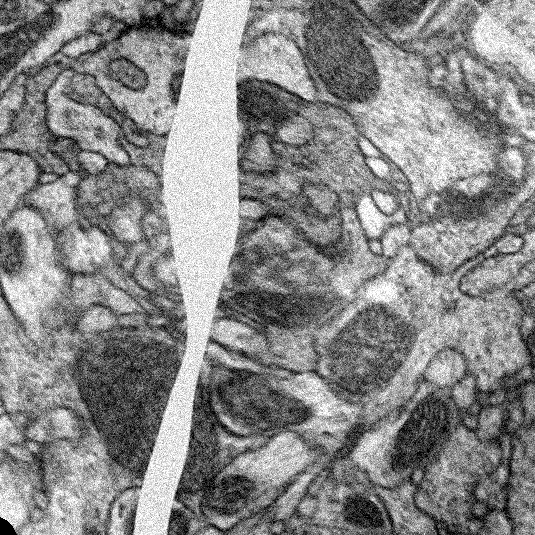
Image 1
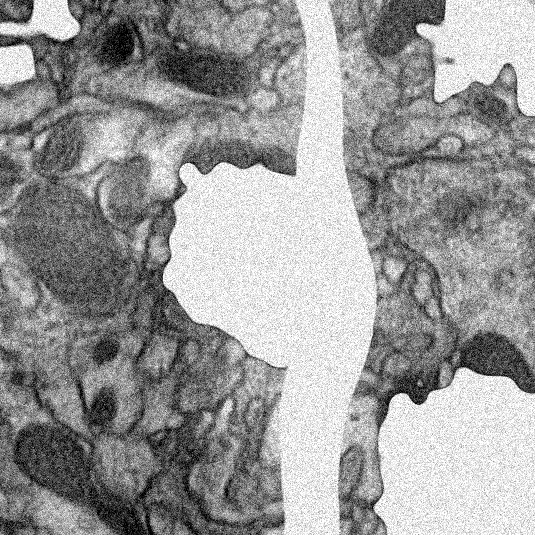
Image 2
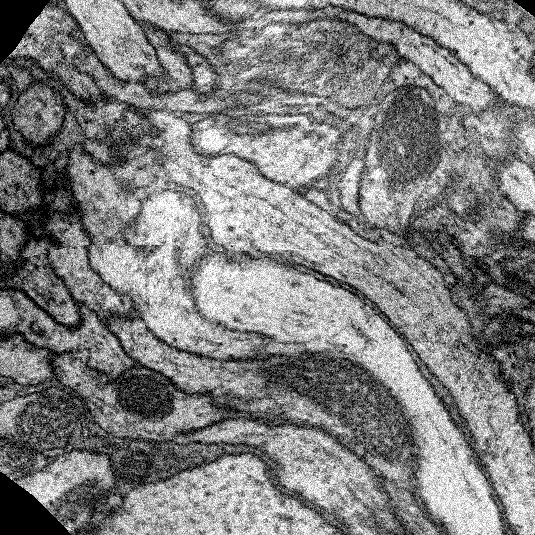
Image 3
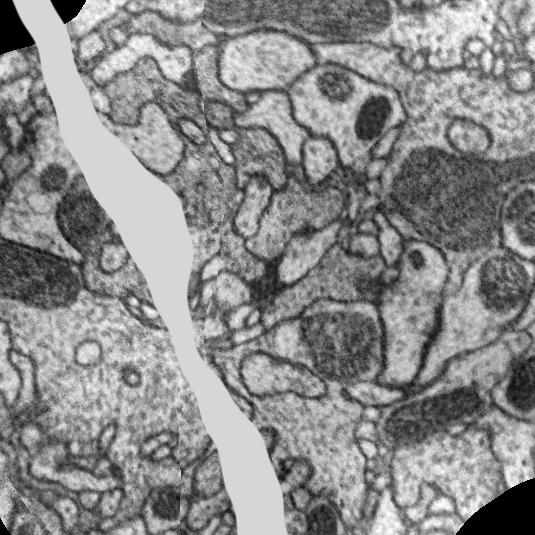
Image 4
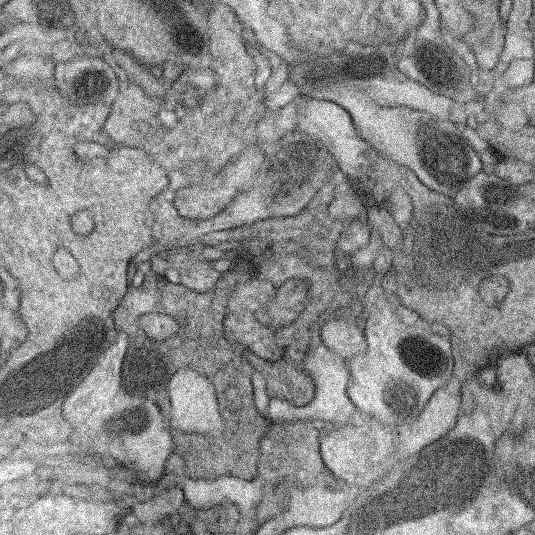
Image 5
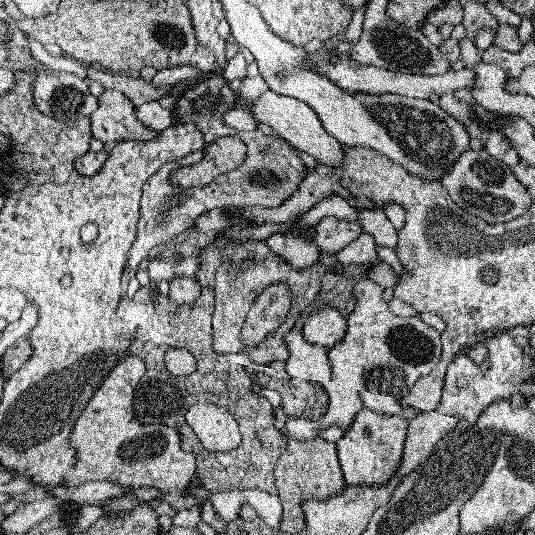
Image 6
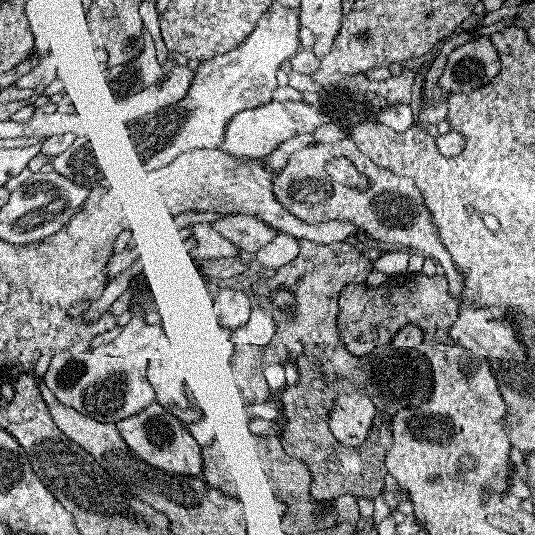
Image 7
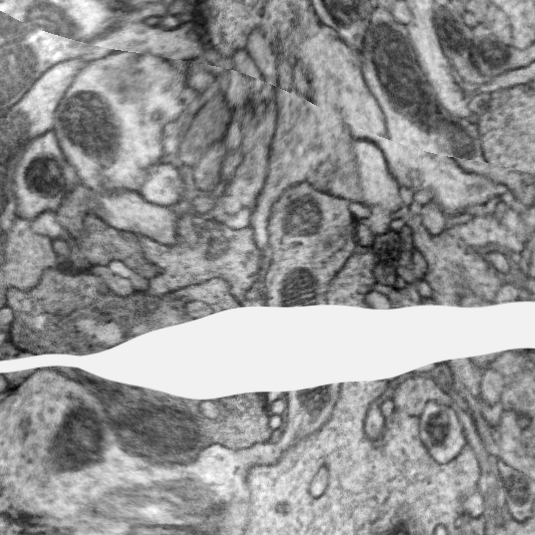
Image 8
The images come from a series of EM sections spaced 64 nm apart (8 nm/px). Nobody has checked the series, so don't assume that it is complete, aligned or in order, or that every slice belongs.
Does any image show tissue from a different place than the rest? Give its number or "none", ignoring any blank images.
3

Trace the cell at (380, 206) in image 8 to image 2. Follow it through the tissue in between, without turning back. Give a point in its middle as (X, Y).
(151, 175)

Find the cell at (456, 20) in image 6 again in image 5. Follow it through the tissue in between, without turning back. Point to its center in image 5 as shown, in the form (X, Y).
(488, 32)

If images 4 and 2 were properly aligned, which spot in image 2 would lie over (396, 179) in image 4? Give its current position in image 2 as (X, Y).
(104, 288)

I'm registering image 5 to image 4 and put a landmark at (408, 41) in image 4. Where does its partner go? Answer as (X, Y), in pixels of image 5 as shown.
(488, 409)

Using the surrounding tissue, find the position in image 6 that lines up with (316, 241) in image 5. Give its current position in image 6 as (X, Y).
(299, 240)

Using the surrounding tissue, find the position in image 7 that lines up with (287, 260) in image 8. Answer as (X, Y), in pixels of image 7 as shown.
(355, 217)

